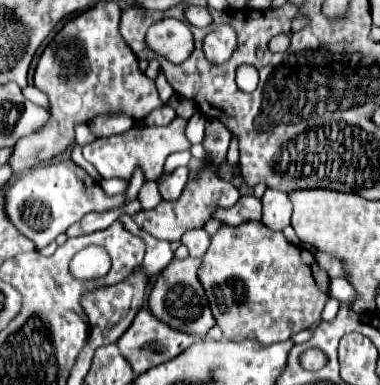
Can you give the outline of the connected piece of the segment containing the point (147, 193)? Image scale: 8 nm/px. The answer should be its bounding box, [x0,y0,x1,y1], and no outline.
[138,181,162,209]

